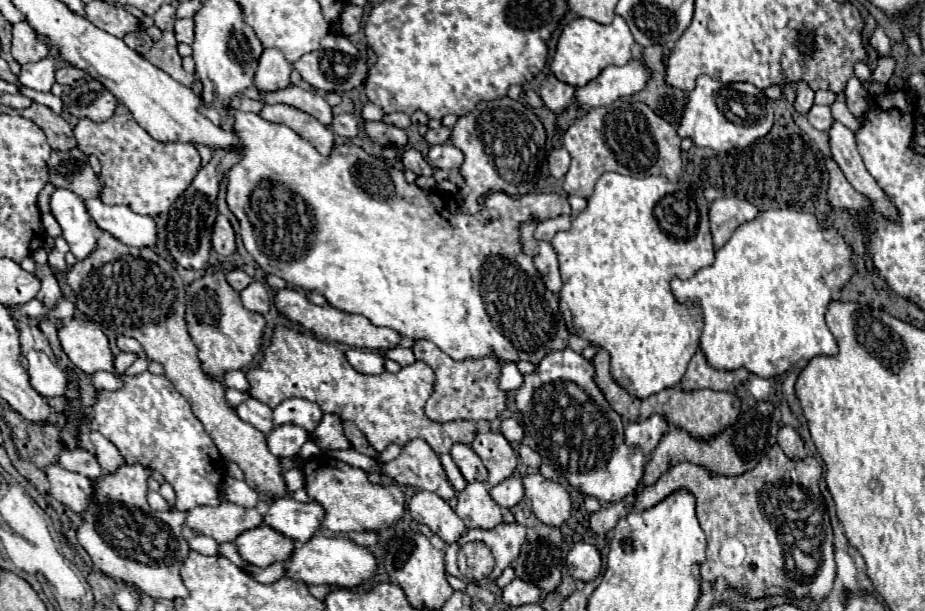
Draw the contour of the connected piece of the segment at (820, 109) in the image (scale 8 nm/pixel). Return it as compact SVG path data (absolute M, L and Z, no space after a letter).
M812 106L810 112L806 114L806 118L810 120L810 124L818 130L830 130L830 126L836 122L832 116L832 106Z

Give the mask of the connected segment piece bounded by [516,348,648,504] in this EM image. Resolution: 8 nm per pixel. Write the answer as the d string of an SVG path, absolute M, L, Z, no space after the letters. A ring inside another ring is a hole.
M570 348L550 352L538 364L536 374L524 376L524 384L516 394L516 406L544 462L564 472L566 480L582 494L610 504L632 494L642 482L648 456L640 446L626 444L622 418L596 386L594 366L582 354Z

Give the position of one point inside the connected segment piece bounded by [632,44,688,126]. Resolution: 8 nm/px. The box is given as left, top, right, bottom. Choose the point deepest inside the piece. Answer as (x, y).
(669, 102)

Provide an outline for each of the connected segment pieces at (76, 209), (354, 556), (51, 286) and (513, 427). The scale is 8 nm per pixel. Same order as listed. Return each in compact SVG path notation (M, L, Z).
M56 188L50 208L62 228L62 238L68 242L76 260L88 258L96 248L100 228L88 216L84 200L66 188Z
M314 536L306 544L296 546L290 560L286 562L286 576L292 580L302 580L304 584L328 584L338 588L356 588L378 572L378 558L364 546L358 546L350 538L326 538Z
M48 274L42 278L42 288L36 298L48 306L54 306L62 298L62 292L60 292L60 286L58 286L58 280L54 274Z
M506 418L506 420L502 422L502 426L500 426L500 432L502 432L504 438L506 438L508 442L512 442L512 444L520 444L520 442L524 440L524 430L522 430L522 426L520 426L514 418Z

